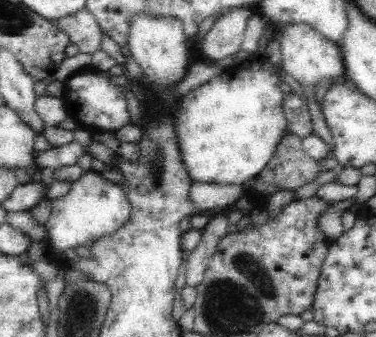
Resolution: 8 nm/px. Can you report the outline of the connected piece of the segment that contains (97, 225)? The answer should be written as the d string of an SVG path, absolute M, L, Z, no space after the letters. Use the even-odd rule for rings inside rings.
M92 169L84 172L80 180L72 183L72 189L66 197L51 201L51 205L52 215L45 224L50 256L62 256L65 250L78 246L90 248L96 240L110 237L118 229L122 229L132 217L132 206L121 187Z

